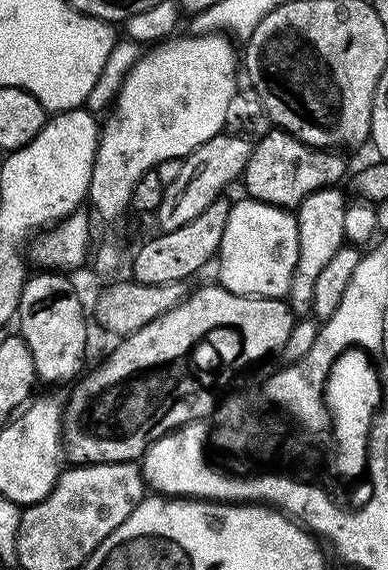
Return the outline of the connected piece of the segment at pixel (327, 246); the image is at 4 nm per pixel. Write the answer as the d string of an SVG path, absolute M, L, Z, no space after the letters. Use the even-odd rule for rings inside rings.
M340 188L316 189L295 210L298 227L298 263L295 267L293 281L290 284L287 300L294 314L308 314L313 307L315 299L315 279L323 272L323 267L339 251L341 245L346 244L343 229L344 213L347 198L340 193Z

